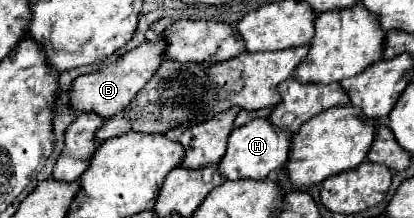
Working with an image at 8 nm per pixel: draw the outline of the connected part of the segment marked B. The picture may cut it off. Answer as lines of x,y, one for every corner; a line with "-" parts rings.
160,38
156,42
144,42
134,50
128,50
126,54
122,54
116,62
90,72
90,74
82,74
74,80
74,88
72,88
72,106
78,112
96,112
104,118
112,118
114,114
118,114
122,108
126,108
134,96
144,88
144,84
154,76
156,68
164,62
164,52
166,52
166,40

